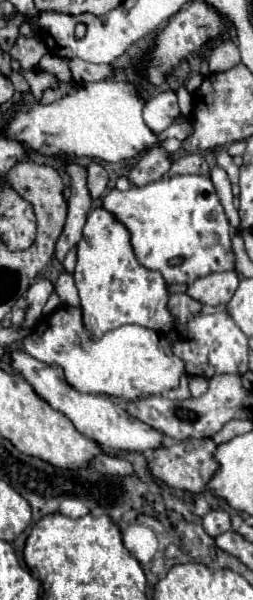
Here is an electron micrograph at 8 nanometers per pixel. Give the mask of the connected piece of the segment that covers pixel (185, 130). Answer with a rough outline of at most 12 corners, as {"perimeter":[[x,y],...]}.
{"perimeter":[[190,119],[176,121],[164,133],[160,141],[168,137],[186,139],[194,129]]}

